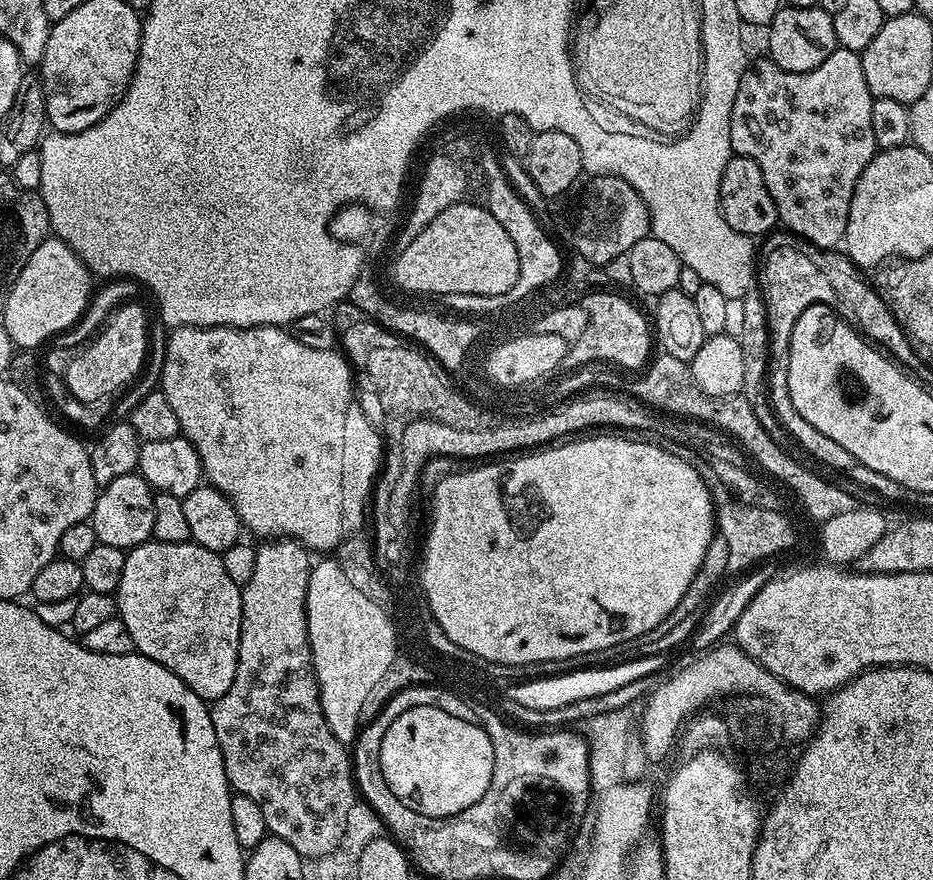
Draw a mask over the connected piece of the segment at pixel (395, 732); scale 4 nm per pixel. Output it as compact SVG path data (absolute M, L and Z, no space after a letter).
M418 706L394 718L390 730L386 730L386 738L382 738L380 761L386 786L402 806L410 806L410 810L423 816L456 816L486 794L486 786L490 786L494 774L494 746L486 730L471 719L454 718L454 714L446 714L444 708Z

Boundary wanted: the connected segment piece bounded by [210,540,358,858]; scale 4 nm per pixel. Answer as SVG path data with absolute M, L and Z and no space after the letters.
M280 540L277 542L268 542L265 548L262 546L256 548L256 561L254 562L254 578L250 578L250 582L242 585L240 597L242 598L242 634L240 635L240 645L238 646L238 666L234 670L234 682L230 682L230 690L226 690L226 694L222 694L222 698L211 701L210 711L212 714L212 721L214 722L214 734L218 738L218 746L222 750L222 762L226 766L226 778L233 793L245 796L246 798L254 798L254 802L258 802L259 808L262 810L262 818L266 818L266 826L271 835L282 838L282 842L290 842L290 846L294 846L294 850L298 850L298 854L305 858L317 858L329 856L341 847L343 842L343 835L347 830L347 819L350 818L350 810L358 802L358 789L356 787L356 777L352 766L352 758L349 749L334 736L334 730L330 730L330 726L326 722L326 714L322 710L322 702L320 701L320 687L316 681L316 671L312 665L312 647L310 646L310 638L308 637L308 611L306 610L306 594L308 593L308 579L314 567L313 561L308 561L310 557L309 549L305 548L303 544L297 544L295 541Z

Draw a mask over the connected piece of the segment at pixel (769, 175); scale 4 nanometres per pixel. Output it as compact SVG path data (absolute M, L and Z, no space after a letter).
M838 46L822 66L814 66L809 72L787 72L770 58L763 58L757 64L755 61L742 74L742 82L738 82L738 94L730 114L733 153L758 162L762 178L766 178L766 190L774 198L779 223L785 224L783 227L789 233L800 235L801 241L825 250L835 249L843 241L854 186L878 151L870 126L874 97L870 86L866 86L860 57L861 53Z

